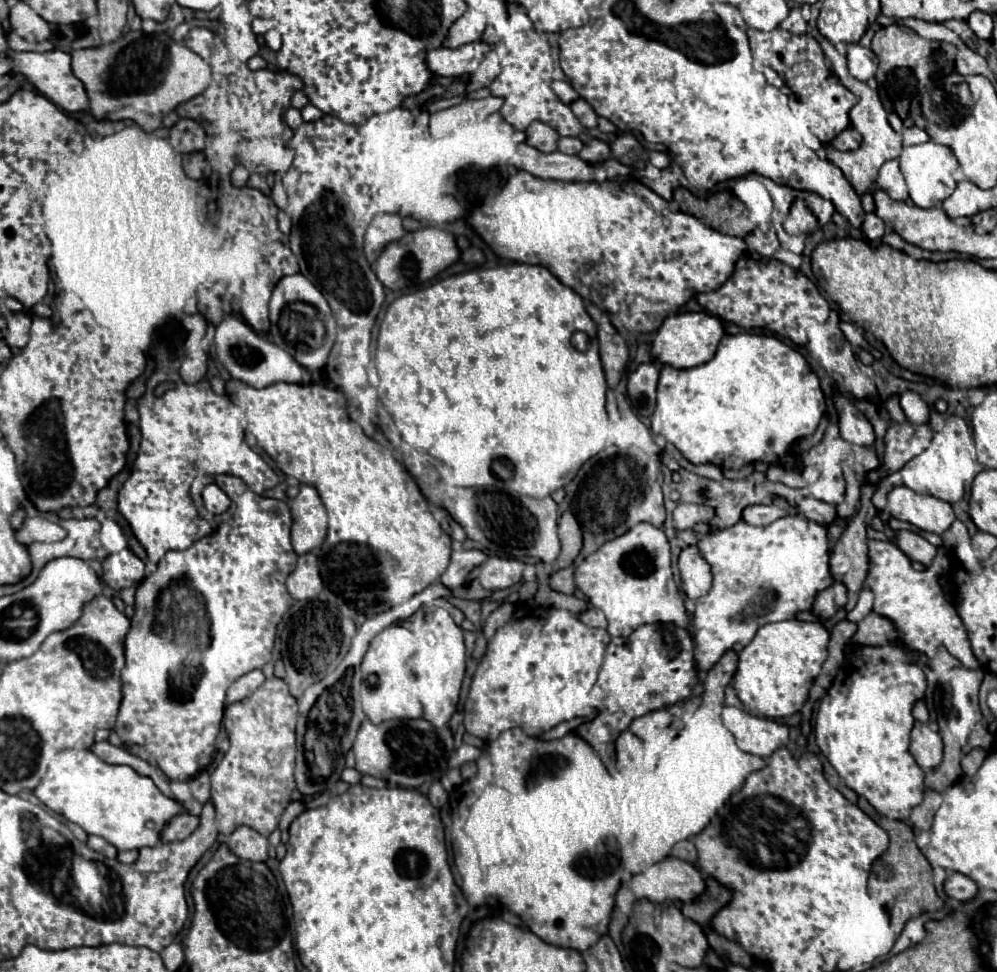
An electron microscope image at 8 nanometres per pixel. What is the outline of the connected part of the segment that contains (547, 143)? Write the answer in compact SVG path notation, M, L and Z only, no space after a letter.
M533 122L531 126L527 126L525 134L527 134L527 144L535 146L539 152L549 154L549 152L557 150L559 134L551 126L547 126L543 122Z

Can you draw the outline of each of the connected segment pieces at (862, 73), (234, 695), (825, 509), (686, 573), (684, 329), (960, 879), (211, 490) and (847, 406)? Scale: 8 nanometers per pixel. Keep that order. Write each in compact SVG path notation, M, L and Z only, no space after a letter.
M847 44L847 48L849 48L847 50L849 72L861 82L873 78L877 70L877 56L869 48L863 48L861 44Z
M253 670L253 672L241 676L239 680L235 680L235 682L229 686L227 696L225 696L225 702L231 704L231 702L239 702L239 700L251 696L263 682L265 682L265 676L263 676L261 670Z
M807 496L807 498L797 498L797 510L813 520L813 522L819 522L819 524L831 524L835 518L837 518L837 512L835 512L835 506L833 504L827 504L827 502L821 502L813 496Z
M689 546L679 556L679 572L681 572L681 588L691 598L697 600L711 590L711 568L701 558L695 546Z
M707 312L671 314L665 318L663 326L655 334L655 340L651 346L651 358L653 362L669 364L675 368L695 368L713 358L721 338L723 338L723 326L717 316L711 316Z
M951 872L945 880L945 886L943 886L945 894L949 898L955 898L959 902L965 902L965 900L971 900L975 894L977 894L977 884L967 878L965 874L959 874L959 872Z
M217 484L205 486L205 490L203 490L203 502L205 502L207 512L211 512L211 514L223 514L229 508L229 504L231 504L231 500L227 498L227 494Z
M839 394L835 398L835 408L837 408L837 414L839 414L841 438L847 440L849 444L873 448L875 432L873 432L871 424L867 422L867 418L855 408L855 404L849 398L845 398L843 394Z

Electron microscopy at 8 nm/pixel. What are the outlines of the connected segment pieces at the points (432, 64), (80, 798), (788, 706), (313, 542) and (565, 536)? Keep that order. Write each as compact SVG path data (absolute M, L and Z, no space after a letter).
M471 42L459 48L435 48L427 52L427 68L435 76L459 78L461 74L471 74L479 68L479 62L489 52L489 44Z
M91 746L87 750L77 750L77 748L65 748L57 750L51 754L51 766L47 768L45 776L41 782L33 788L33 794L53 812L61 814L65 820L81 826L87 834L95 834L105 838L109 844L113 844L117 850L133 850L133 848L143 848L143 846L155 846L159 842L161 830L165 824L181 812L181 804L167 798L161 794L161 790L153 784L151 778L139 776L133 768L129 766L111 766L99 760L93 752Z
M785 620L759 628L753 642L739 652L739 664L733 674L737 698L745 704L745 708L749 708L749 712L769 720L799 712L827 658L827 644L829 632L821 622Z
M301 484L299 494L291 500L291 544L297 554L317 550L327 536L327 512L313 486Z
M563 512L559 520L559 540L561 540L561 552L579 552L583 546L581 528L571 512Z

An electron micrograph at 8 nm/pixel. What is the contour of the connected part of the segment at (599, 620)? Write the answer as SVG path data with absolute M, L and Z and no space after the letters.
M589 608L583 614L579 614L579 620L587 626L593 626L593 628L607 628L605 614L601 610L595 610L595 608Z

